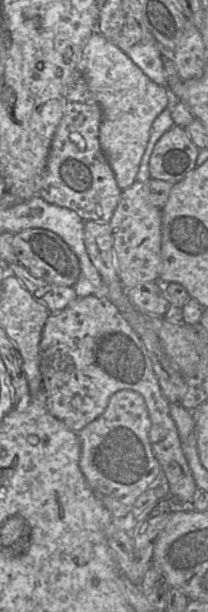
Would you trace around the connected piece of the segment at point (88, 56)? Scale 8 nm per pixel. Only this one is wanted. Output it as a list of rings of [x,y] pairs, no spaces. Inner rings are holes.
[[[97,31],[92,33],[82,47],[78,72],[85,77],[91,93],[102,108],[100,146],[114,172],[119,188],[123,191],[137,180],[136,176],[150,138],[153,122],[163,110],[171,107],[171,92],[166,86],[158,85],[150,80],[126,52]]]

